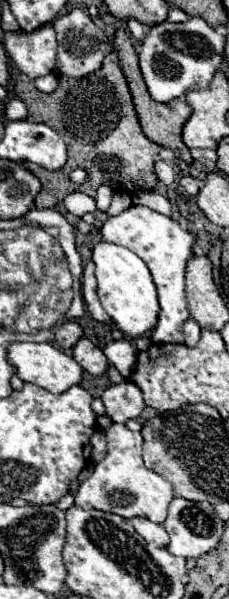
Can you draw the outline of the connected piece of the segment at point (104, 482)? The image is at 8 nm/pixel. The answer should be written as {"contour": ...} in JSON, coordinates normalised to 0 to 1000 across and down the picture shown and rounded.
{"contour":[[[498,706],[463,720],[472,760],[410,780],[402,793],[349,810],[323,843],[349,850],[428,850],[507,856],[524,863],[629,863],[664,873],[716,873],[742,836],[760,833],[751,810],[690,790],[629,780],[620,770],[620,726],[568,720],[550,710]]]}

